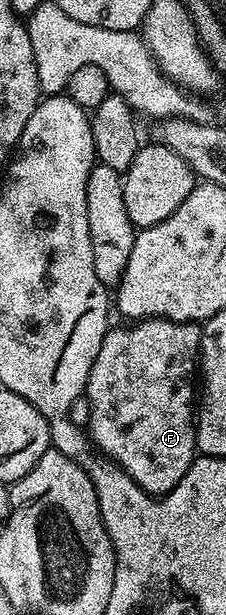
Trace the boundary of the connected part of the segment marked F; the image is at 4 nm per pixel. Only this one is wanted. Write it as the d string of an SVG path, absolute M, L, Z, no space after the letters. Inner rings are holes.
M162 318L138 320L124 327L128 328L109 327L108 333L104 335L102 350L98 350L98 358L94 358L94 366L90 366L88 387L86 389L90 414L88 415L86 431L92 437L93 444L112 461L115 467L120 468L126 474L130 474L130 478L134 478L134 482L149 496L160 498L163 497L164 493L174 490L174 486L178 486L178 482L186 474L186 470L190 470L193 460L198 455L196 445L197 421L194 419L194 402L192 406L192 399L195 401L198 396L198 361L200 359L202 328L200 324L183 324L182 322L163 320Z

